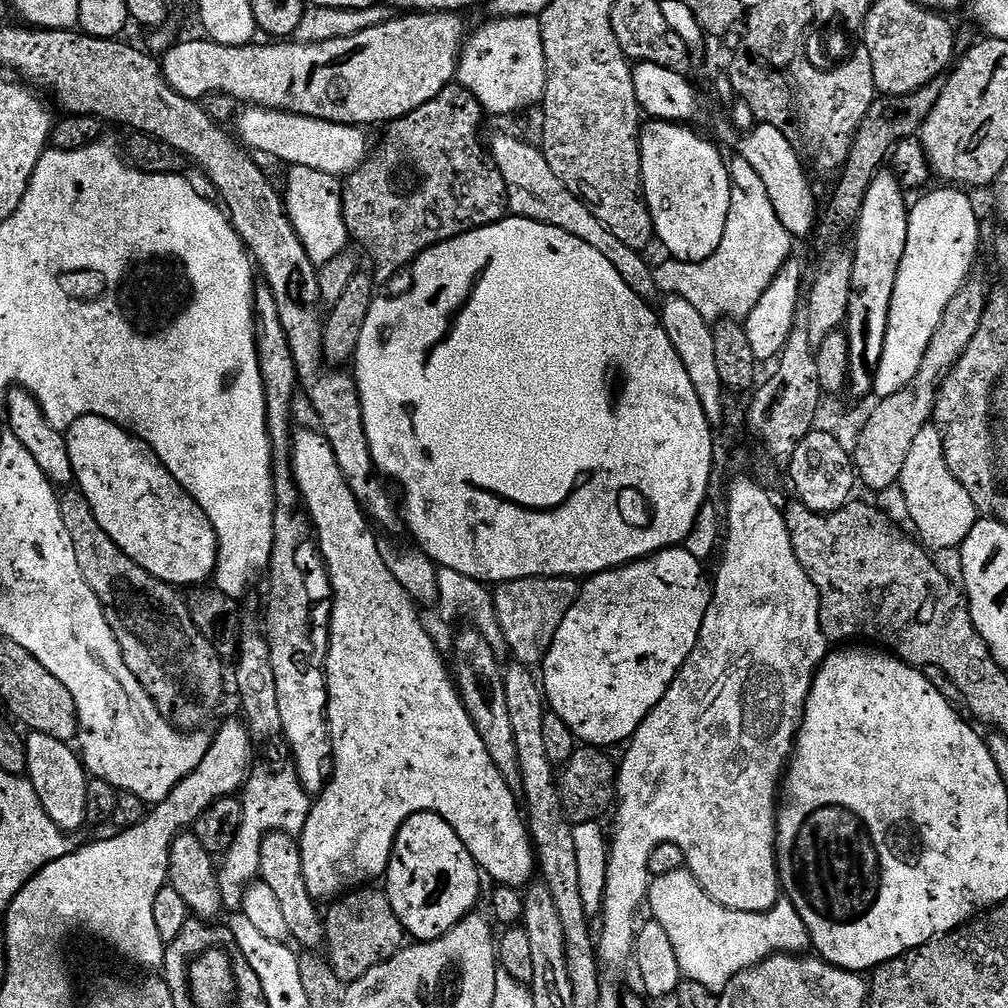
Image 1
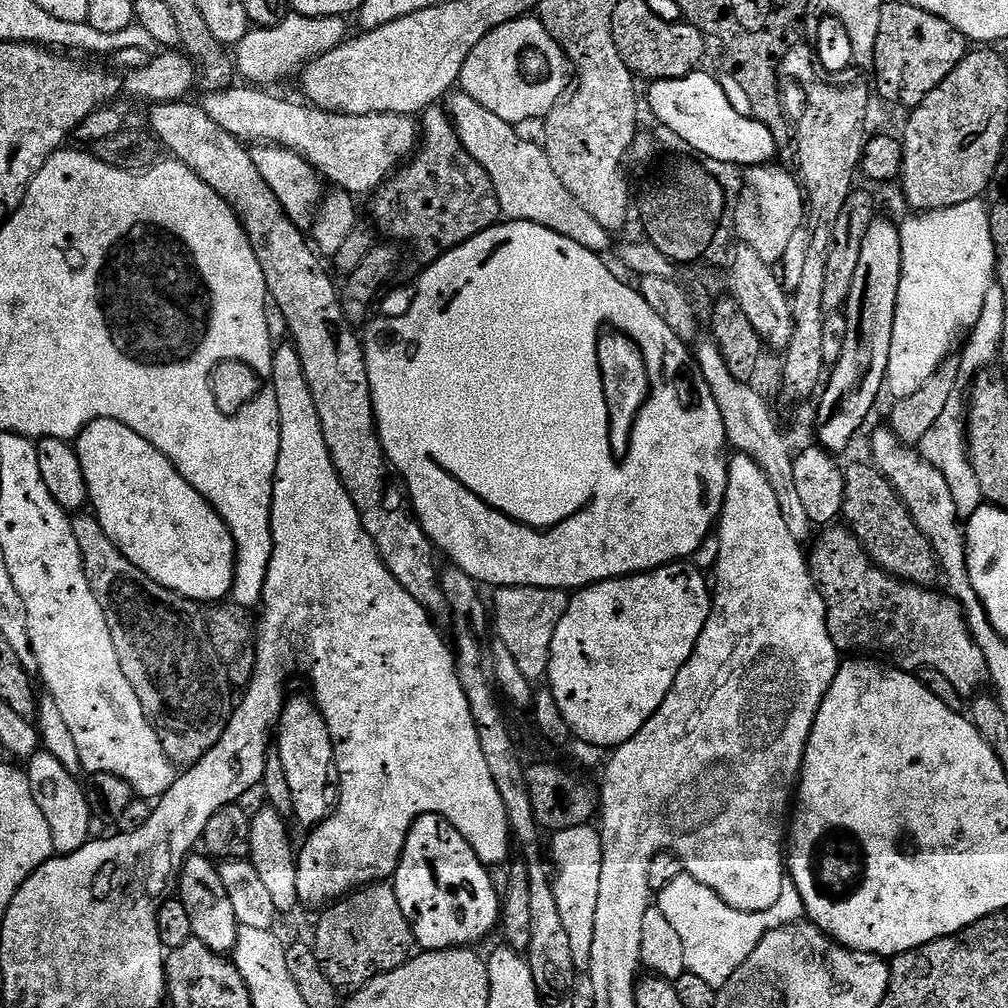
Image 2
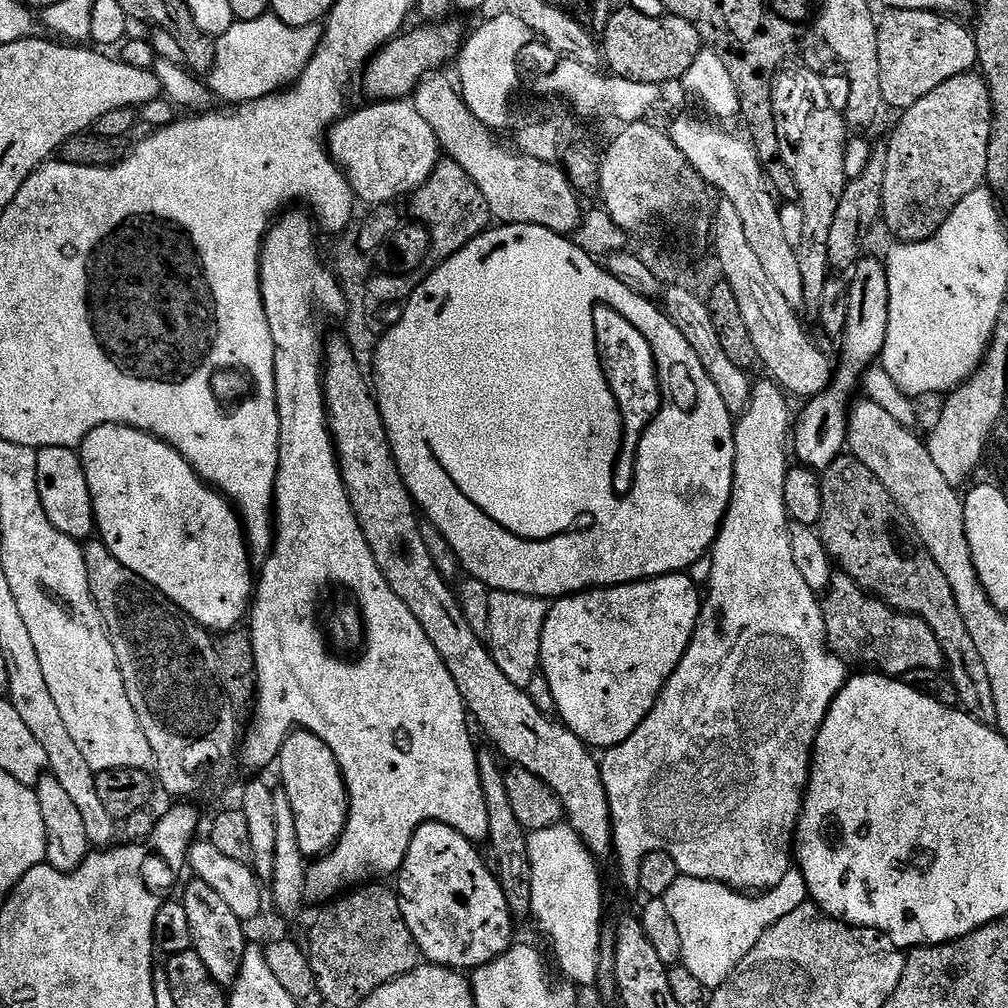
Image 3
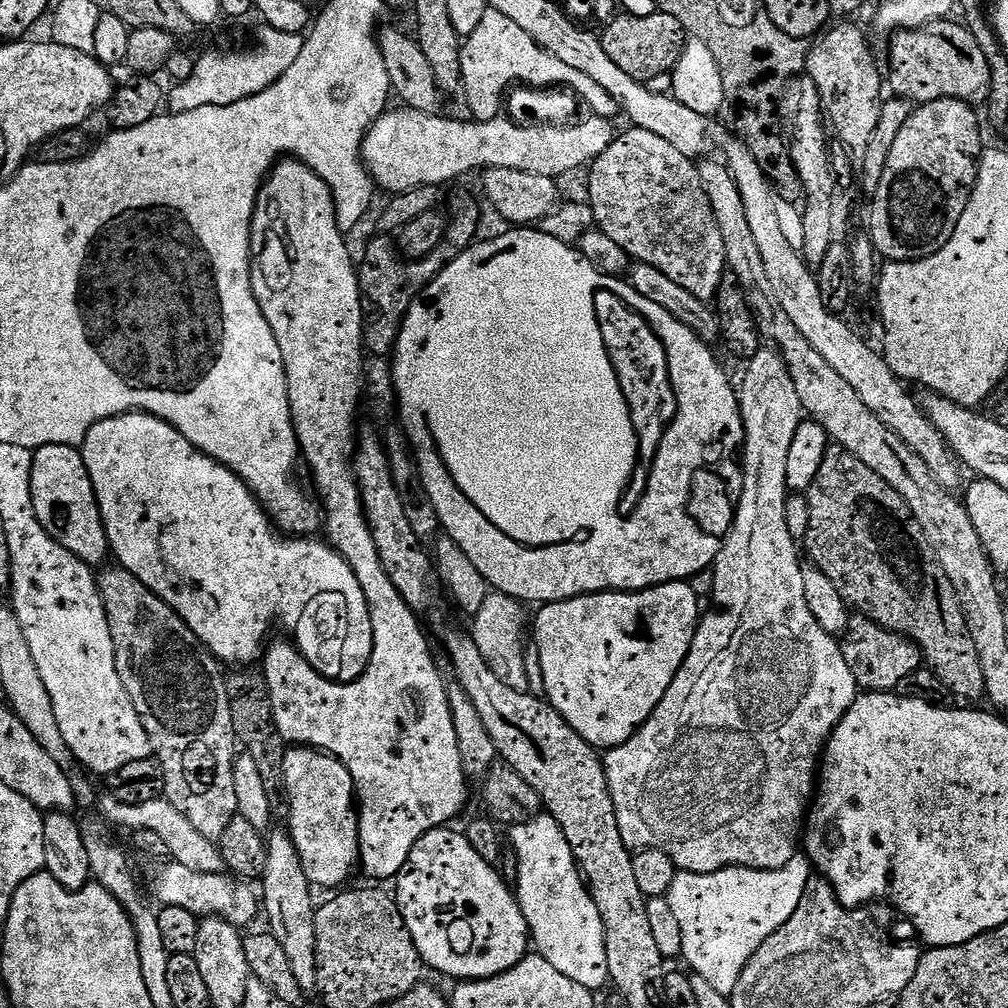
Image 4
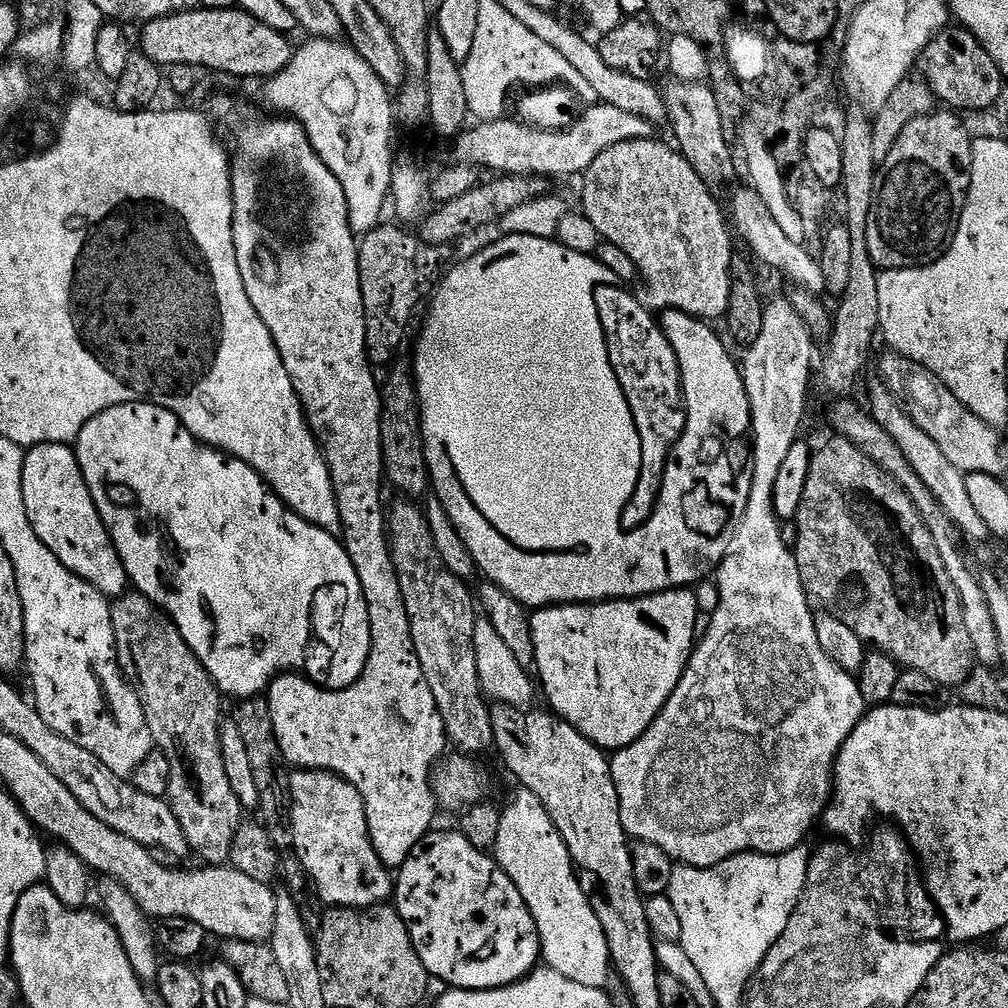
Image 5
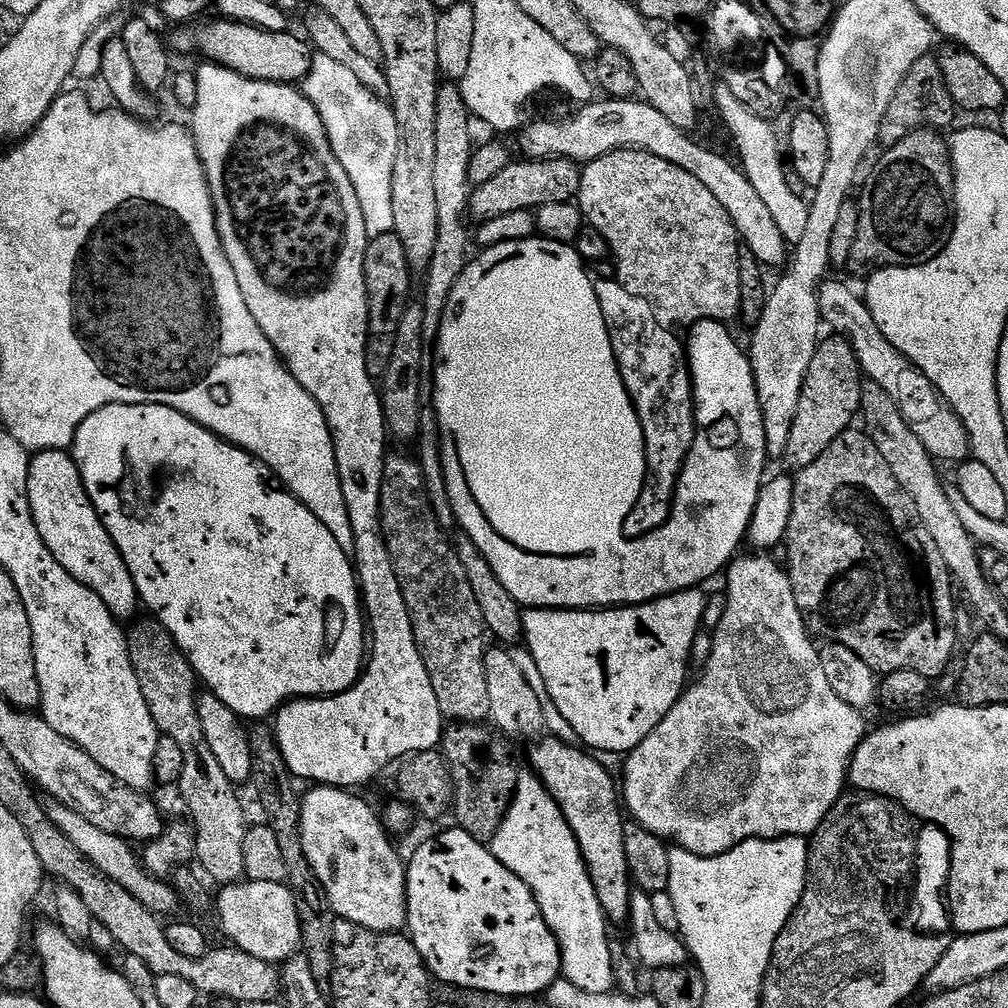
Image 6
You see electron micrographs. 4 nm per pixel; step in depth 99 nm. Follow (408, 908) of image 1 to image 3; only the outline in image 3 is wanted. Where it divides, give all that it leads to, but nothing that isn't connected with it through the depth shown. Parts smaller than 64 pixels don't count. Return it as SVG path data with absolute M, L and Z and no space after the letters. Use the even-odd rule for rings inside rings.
M429 822L423 824L414 834L414 838L410 842L410 850L406 854L404 864L400 867L398 873L398 881L400 880L400 888L398 887L398 895L401 899L402 914L406 918L406 926L410 926L410 934L414 934L414 942L420 949L421 957L427 963L440 964L443 968L455 968L457 970L475 970L488 964L494 958L498 958L505 950L511 948L514 943L512 937L512 924L514 925L514 917L511 910L506 906L506 894L502 894L502 886L496 881L493 869L489 867L482 857L476 853L477 845L473 841L468 840L458 830L454 830L445 824Z

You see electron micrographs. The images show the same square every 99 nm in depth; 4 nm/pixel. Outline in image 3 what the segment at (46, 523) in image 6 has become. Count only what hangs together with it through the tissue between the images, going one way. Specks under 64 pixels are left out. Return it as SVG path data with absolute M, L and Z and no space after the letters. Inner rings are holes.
M42 448L37 451L36 461L38 462L38 498L42 498L42 510L46 510L46 518L50 518L50 522L54 522L54 526L58 526L62 534L81 542L87 541L96 532L96 515L79 451L71 448Z

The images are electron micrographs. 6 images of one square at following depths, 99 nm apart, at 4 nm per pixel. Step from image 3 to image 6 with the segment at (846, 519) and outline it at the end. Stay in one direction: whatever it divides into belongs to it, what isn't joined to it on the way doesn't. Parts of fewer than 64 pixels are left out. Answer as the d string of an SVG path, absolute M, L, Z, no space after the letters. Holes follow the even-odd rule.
M856 426L848 428L842 434L838 434L838 438L834 438L834 442L830 442L830 446L826 446L826 450L822 453L822 458L818 458L818 462L810 462L810 466L799 469L794 480L794 498L790 510L790 526L786 543L789 548L786 571L794 590L794 602L798 602L798 610L802 614L804 625L813 637L824 642L841 644L854 650L854 654L858 654L858 658L862 658L862 662L866 662L866 666L870 666L877 674L887 674L894 670L918 670L918 674L935 678L947 670L948 663L951 662L952 655L956 652L956 635L958 635L956 626L957 593L954 591L952 575L948 573L946 561L938 551L934 537L931 536L930 530L926 530L922 517L918 515L918 506L914 506L914 498L910 498L910 494L906 494L906 490L902 490L902 486L898 486L898 478L894 478L890 466L886 466L886 458L882 458L882 454L878 454L878 446L874 446L874 442L868 437L867 432Z

